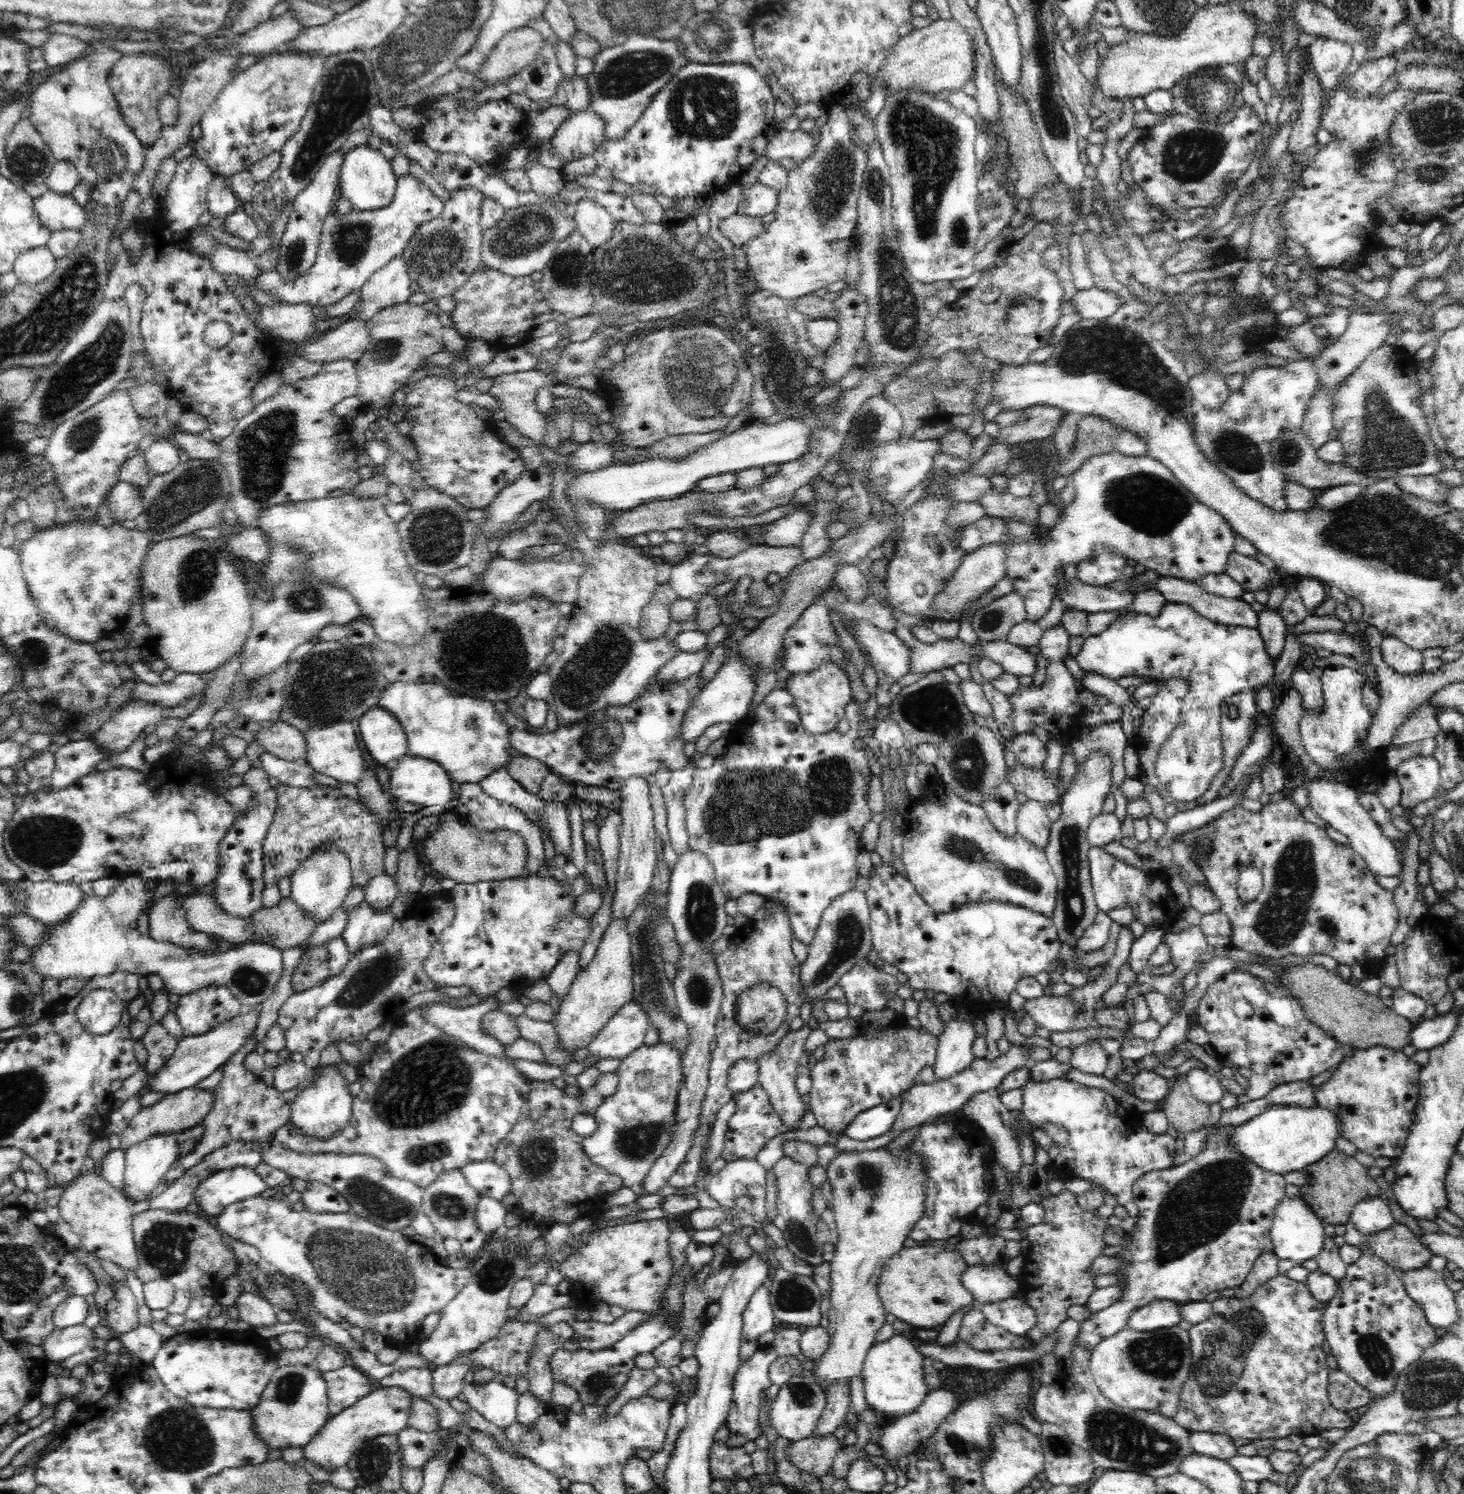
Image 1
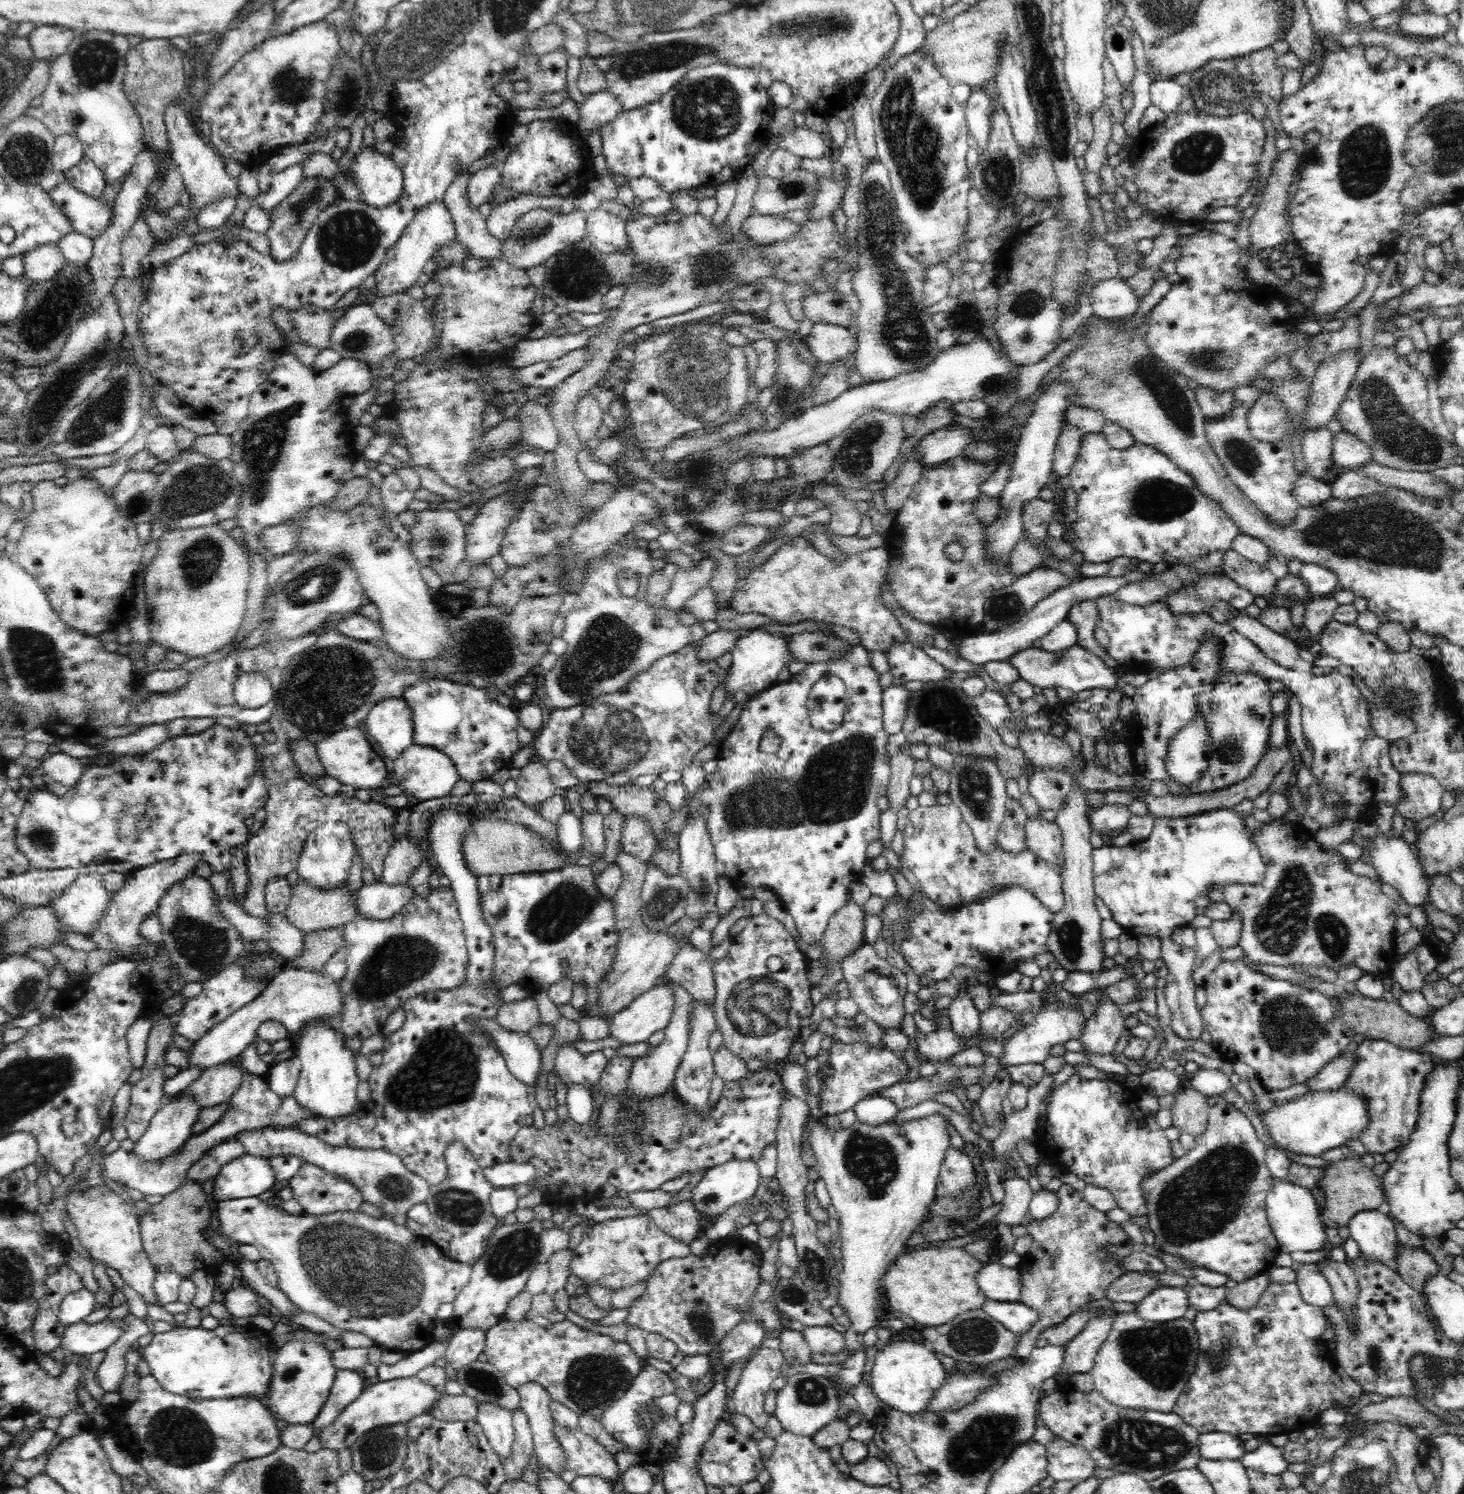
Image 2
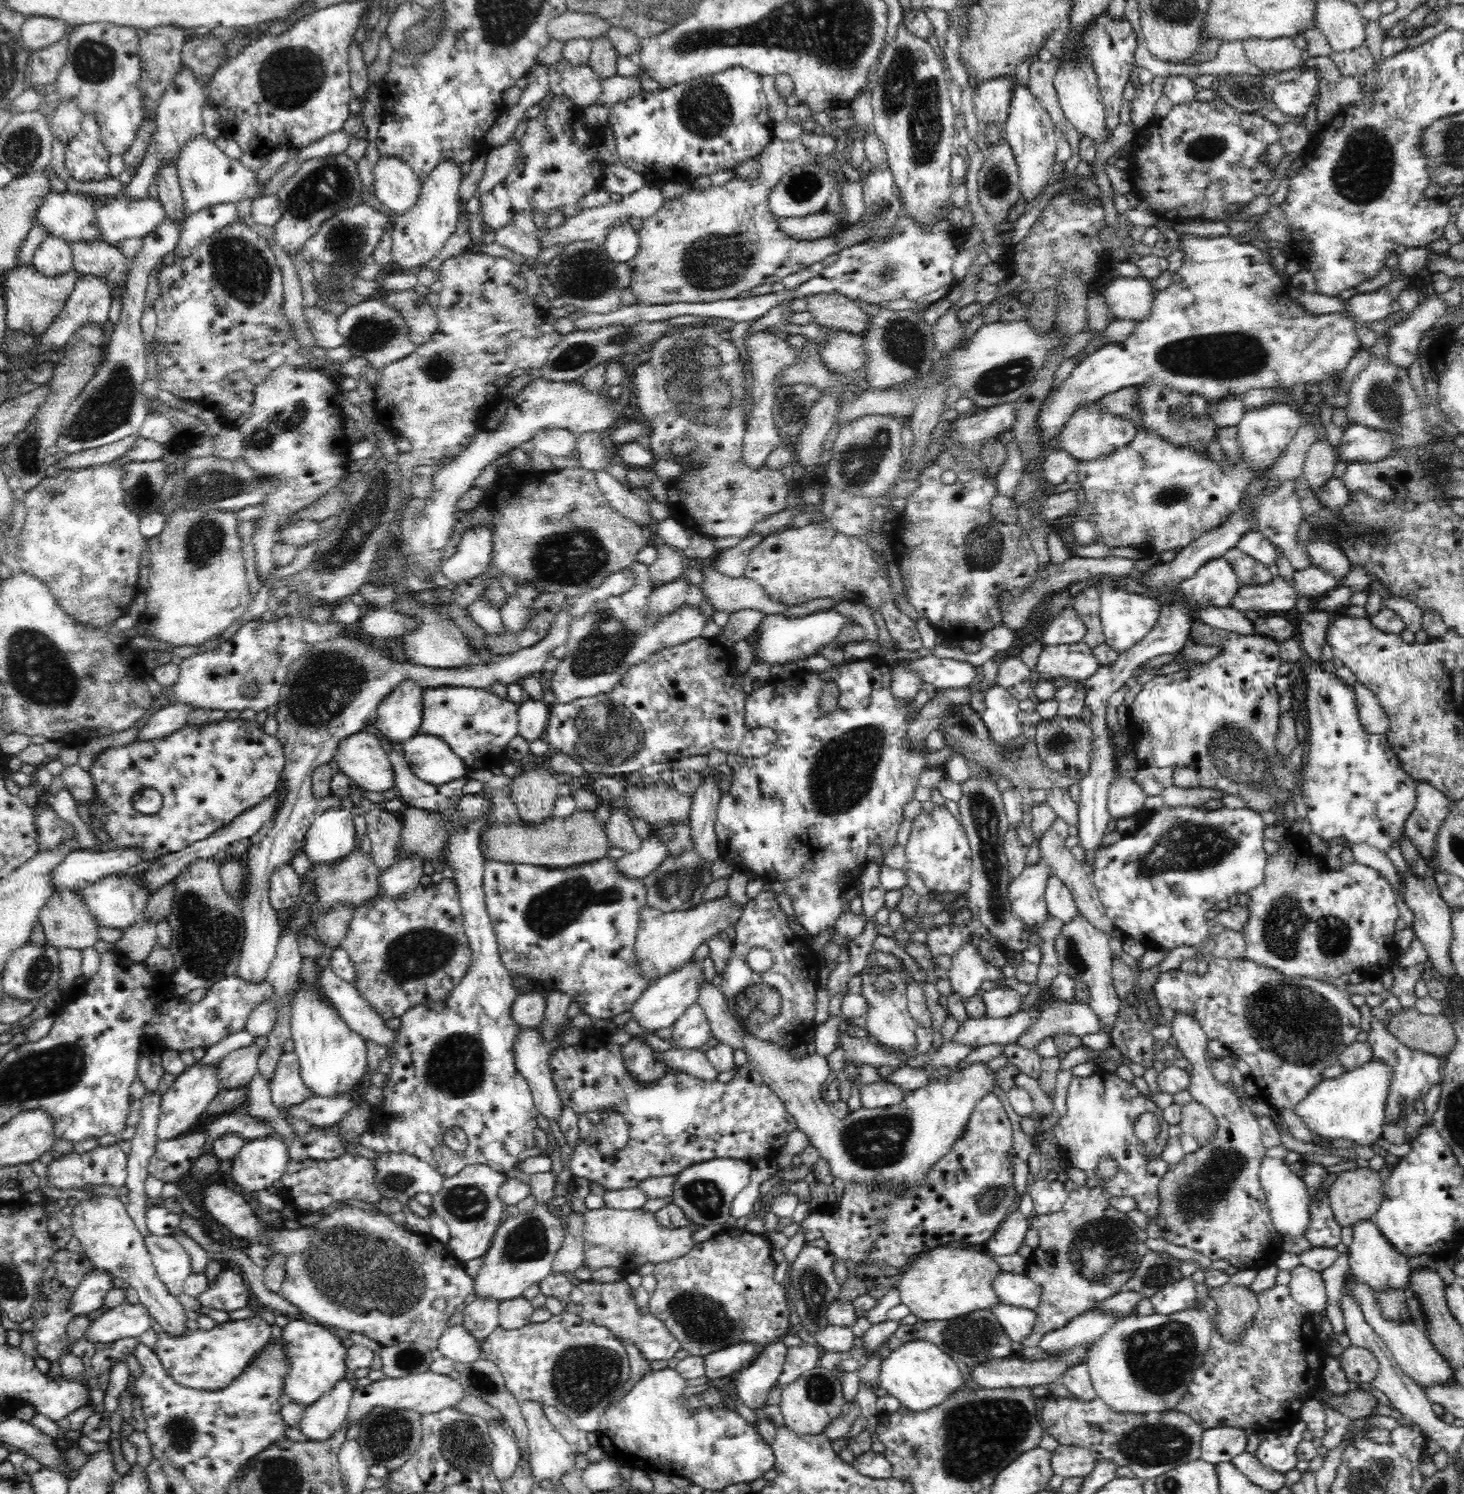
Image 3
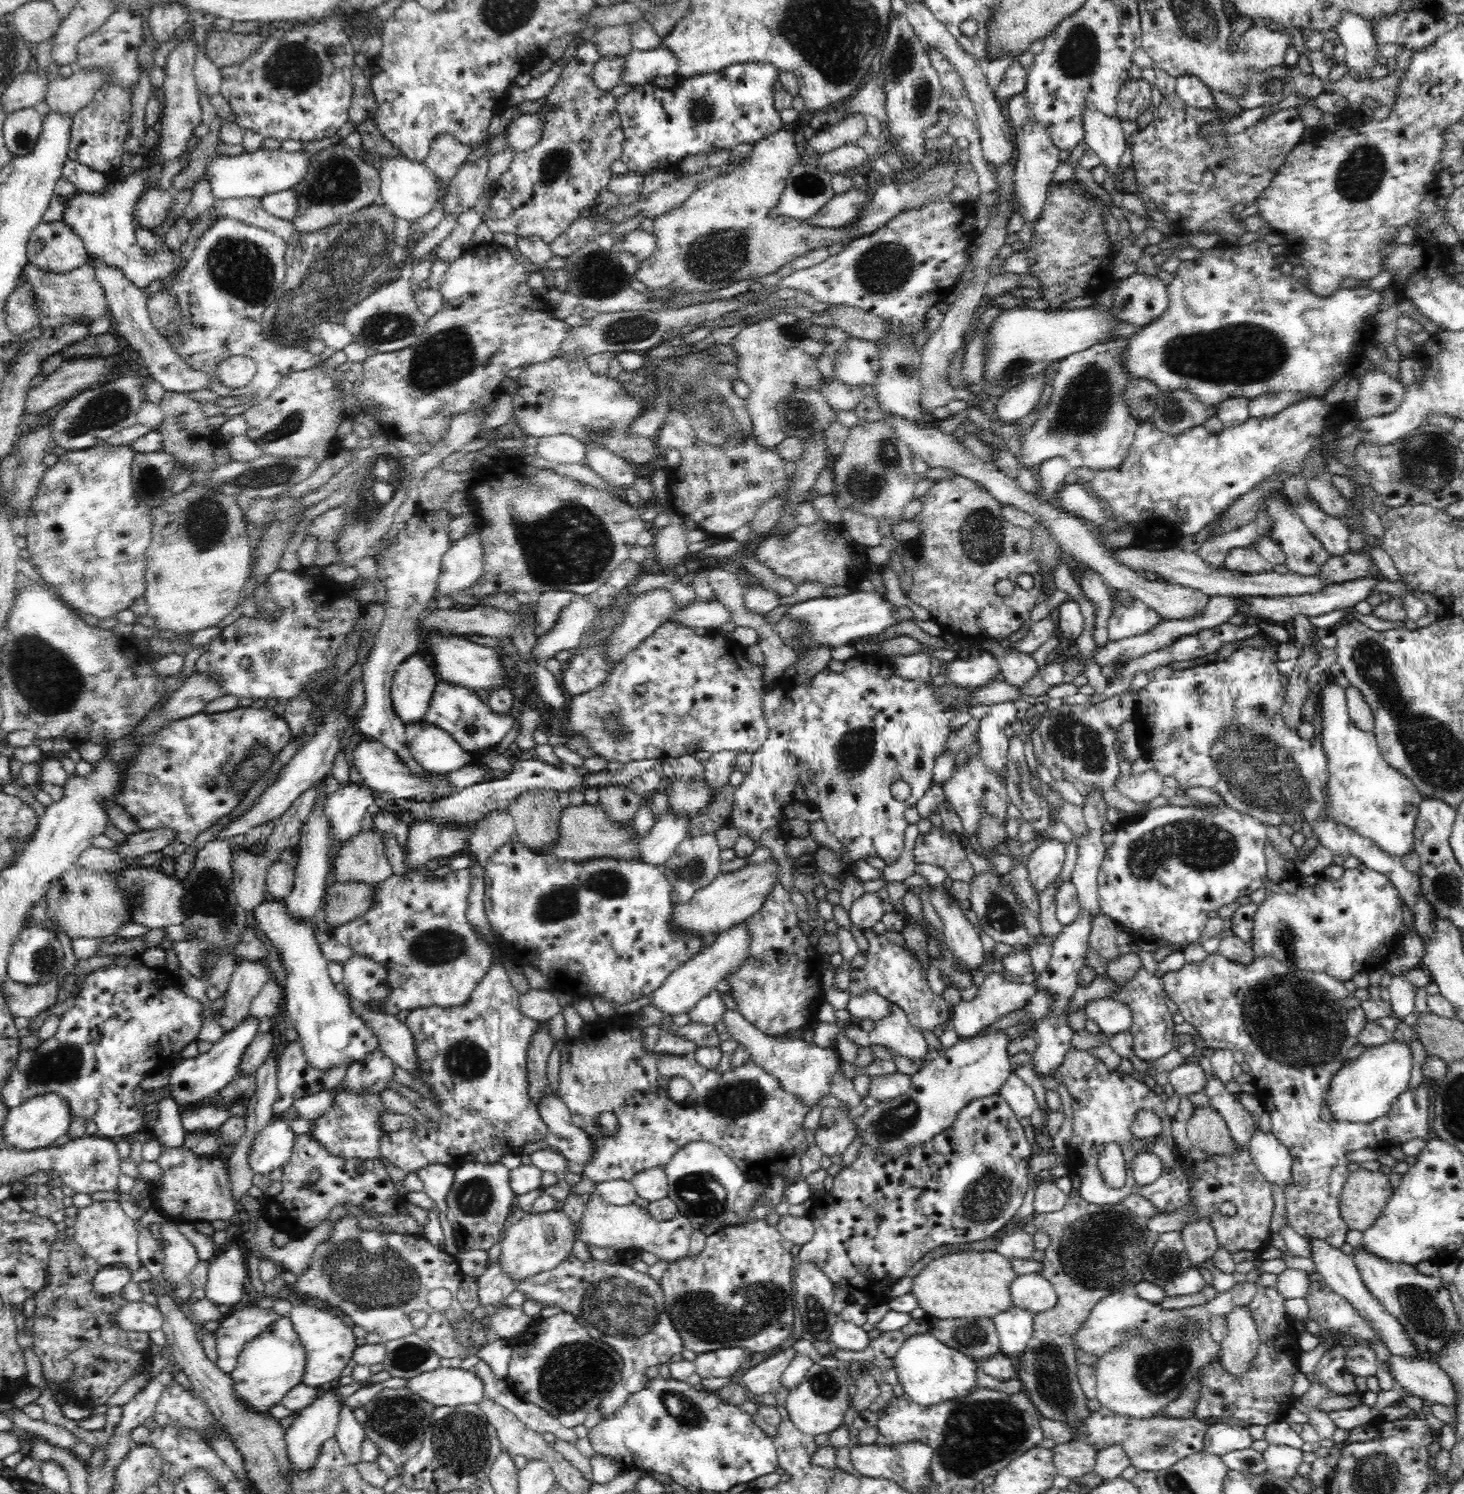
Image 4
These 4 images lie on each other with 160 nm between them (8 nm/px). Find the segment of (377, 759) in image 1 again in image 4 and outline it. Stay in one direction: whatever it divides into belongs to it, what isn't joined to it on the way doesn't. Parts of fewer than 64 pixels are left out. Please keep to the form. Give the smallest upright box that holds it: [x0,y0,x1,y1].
[390,651,439,726]

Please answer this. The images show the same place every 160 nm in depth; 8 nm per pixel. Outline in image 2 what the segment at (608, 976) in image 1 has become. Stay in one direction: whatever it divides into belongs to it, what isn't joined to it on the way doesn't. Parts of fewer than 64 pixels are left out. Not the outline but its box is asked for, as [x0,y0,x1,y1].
[580,843,691,1021]

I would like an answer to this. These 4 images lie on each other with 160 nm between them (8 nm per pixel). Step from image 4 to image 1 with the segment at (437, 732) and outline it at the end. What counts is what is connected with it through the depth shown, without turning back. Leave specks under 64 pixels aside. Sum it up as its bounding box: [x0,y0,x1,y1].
[391,753,452,806]

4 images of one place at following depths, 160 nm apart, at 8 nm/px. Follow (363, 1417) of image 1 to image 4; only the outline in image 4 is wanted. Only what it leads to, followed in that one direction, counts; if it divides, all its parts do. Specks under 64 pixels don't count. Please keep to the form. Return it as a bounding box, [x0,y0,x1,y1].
[408,1367,486,1407]

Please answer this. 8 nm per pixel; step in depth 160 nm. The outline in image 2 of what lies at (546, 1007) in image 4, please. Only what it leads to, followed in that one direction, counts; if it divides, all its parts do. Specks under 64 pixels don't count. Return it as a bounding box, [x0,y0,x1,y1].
[496,998,540,1033]

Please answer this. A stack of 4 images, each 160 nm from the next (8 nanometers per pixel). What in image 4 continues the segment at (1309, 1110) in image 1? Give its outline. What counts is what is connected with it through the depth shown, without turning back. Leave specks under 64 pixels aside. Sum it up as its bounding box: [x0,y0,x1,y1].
[1324,1039,1414,1124]

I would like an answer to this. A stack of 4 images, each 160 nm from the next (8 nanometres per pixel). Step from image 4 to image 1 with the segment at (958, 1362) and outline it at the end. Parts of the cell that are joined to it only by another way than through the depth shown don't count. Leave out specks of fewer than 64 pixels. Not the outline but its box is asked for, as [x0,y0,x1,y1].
[862,1334,928,1422]

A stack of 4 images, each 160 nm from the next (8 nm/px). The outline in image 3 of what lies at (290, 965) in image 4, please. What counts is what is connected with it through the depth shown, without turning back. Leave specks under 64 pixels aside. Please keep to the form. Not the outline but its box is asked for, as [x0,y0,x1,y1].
[291,958,367,1097]

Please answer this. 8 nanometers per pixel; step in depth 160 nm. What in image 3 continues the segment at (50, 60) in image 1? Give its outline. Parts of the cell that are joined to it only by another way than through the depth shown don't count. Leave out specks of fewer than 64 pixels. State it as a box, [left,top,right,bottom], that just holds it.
[20,16,66,52]

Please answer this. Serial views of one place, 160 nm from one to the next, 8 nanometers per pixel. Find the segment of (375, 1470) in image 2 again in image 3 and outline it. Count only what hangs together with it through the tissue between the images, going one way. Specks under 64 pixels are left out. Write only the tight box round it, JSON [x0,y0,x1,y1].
[358,1408,423,1472]

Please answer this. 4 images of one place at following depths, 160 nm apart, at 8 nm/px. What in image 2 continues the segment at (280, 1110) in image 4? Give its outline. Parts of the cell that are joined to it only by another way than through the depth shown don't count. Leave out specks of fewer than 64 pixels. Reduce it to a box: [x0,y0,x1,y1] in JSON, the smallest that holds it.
[266,1056,301,1098]

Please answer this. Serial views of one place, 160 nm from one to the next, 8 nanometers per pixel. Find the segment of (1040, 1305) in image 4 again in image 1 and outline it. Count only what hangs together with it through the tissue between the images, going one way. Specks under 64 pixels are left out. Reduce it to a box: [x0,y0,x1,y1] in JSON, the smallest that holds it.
[961,1264,1022,1303]

